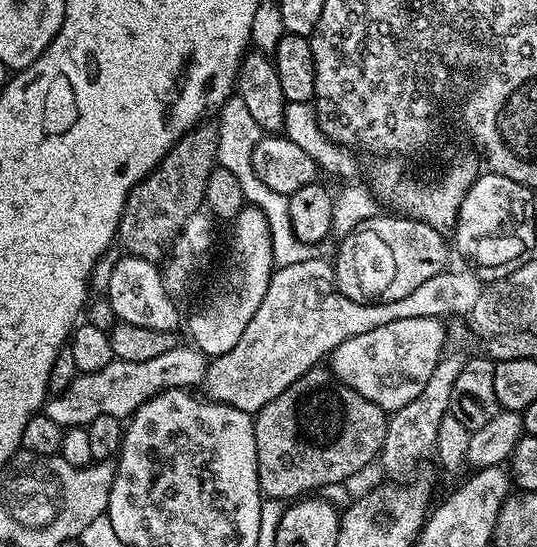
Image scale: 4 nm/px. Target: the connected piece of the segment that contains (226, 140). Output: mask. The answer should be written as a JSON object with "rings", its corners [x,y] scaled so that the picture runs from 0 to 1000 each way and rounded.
{"rings":[[[443,170],[430,172],[417,192],[410,194],[406,210],[408,221],[402,219],[400,230],[406,239],[406,283],[402,296],[410,303],[434,314],[449,342],[453,360],[466,373],[480,378],[493,393],[501,408],[501,430],[508,448],[508,473],[518,488],[538,488],[546,481],[568,481],[575,473],[594,470],[598,455],[594,448],[577,448],[561,437],[546,422],[546,408],[538,400],[538,371],[534,369],[536,355],[501,349],[486,335],[486,327],[477,325],[477,314],[471,313],[469,280],[471,269],[490,249],[488,236],[471,210],[458,197],[456,181]]]}

